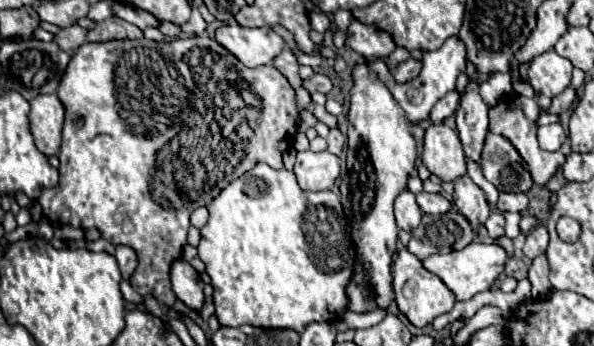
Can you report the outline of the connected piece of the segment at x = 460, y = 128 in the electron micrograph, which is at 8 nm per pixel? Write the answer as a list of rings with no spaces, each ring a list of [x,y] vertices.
[[[469,78],[465,92],[461,94],[455,116],[457,116],[457,132],[463,142],[465,156],[471,160],[481,158],[481,148],[483,148],[485,136],[489,132],[487,112],[489,112],[489,108],[485,106],[485,102],[479,96],[479,84]]]

